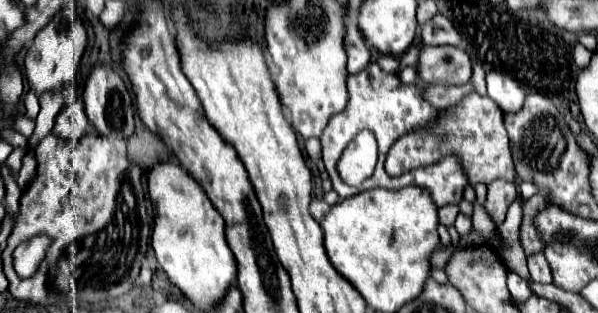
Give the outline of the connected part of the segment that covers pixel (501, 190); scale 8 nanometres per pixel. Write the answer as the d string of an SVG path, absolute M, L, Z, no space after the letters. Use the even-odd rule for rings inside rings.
M496 179L488 185L488 199L484 203L484 209L494 221L494 225L502 225L502 221L506 219L506 211L514 199L516 199L514 183Z

